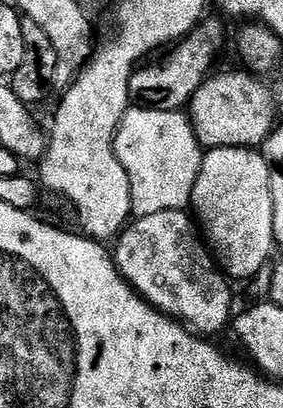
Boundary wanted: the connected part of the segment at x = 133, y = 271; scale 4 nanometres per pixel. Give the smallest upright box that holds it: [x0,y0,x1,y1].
[114,209,234,336]

